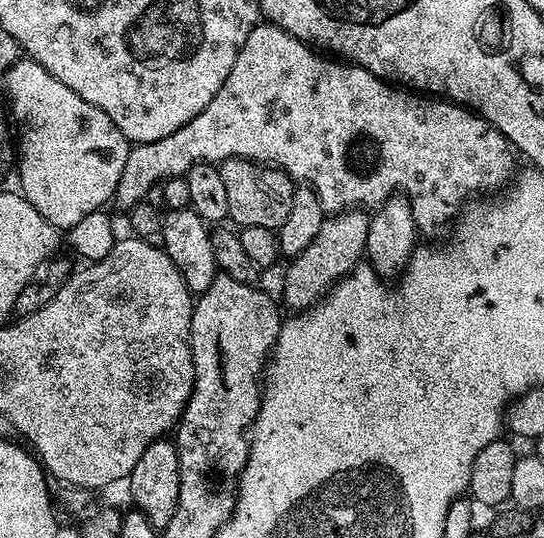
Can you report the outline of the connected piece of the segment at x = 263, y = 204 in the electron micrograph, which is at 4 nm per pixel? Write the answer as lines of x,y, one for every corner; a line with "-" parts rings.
228,158
226,162
220,163
219,169
224,191
227,192
229,218
237,221
238,227
254,226
275,232
283,220
287,220
295,189
295,183
289,175
275,166
262,166
245,158

